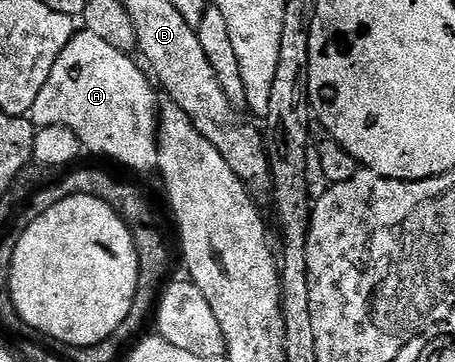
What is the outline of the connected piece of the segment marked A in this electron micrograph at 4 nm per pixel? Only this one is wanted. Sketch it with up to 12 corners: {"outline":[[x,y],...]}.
{"outline":[[79,30],[29,118],[87,152],[158,166],[160,95]]}

